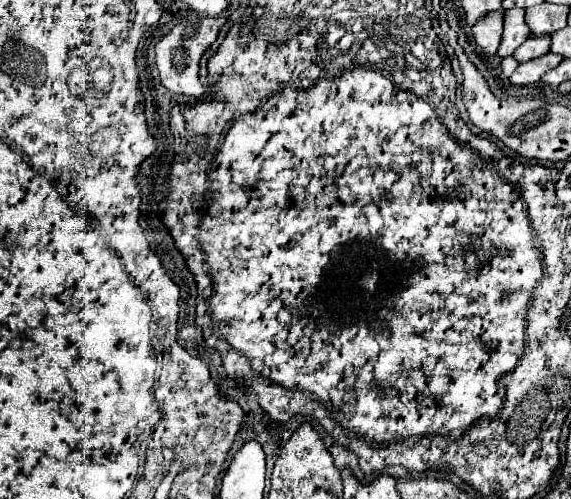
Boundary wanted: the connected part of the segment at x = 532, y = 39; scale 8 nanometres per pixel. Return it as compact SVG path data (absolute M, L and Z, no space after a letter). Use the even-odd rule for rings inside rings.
M529 36L525 40L525 44L513 52L513 56L519 62L527 62L527 60L533 60L533 58L547 54L549 48L551 48L551 36Z

